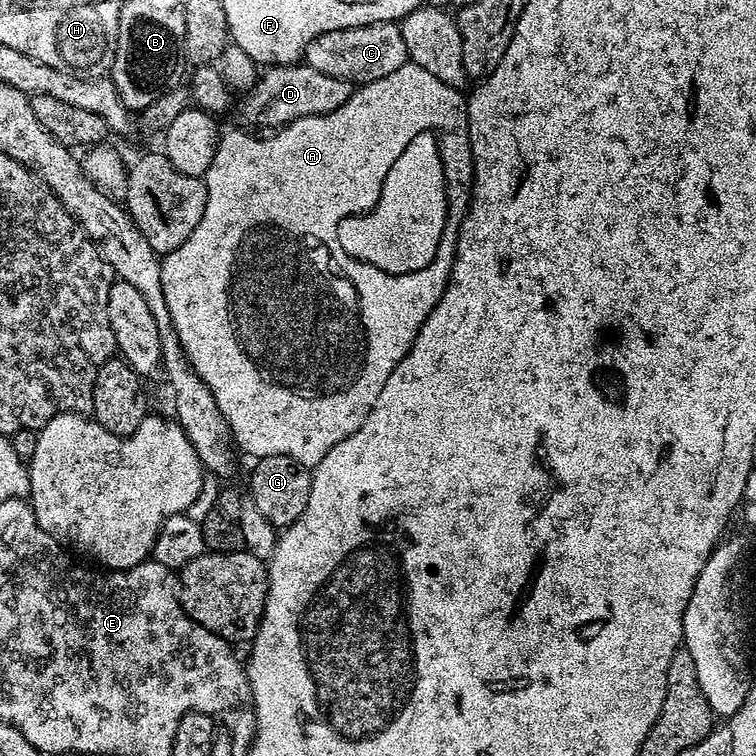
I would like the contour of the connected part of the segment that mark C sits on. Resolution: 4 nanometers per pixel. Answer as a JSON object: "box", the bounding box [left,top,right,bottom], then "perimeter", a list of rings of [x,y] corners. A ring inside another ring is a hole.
{"box":[304,22,409,86],"perimeter":[[[396,22],[354,26],[346,30],[330,30],[314,38],[314,42],[310,42],[310,46],[304,52],[304,60],[314,70],[322,70],[322,74],[347,80],[353,86],[386,78],[386,74],[394,74],[398,66],[409,63],[402,30]]]}

